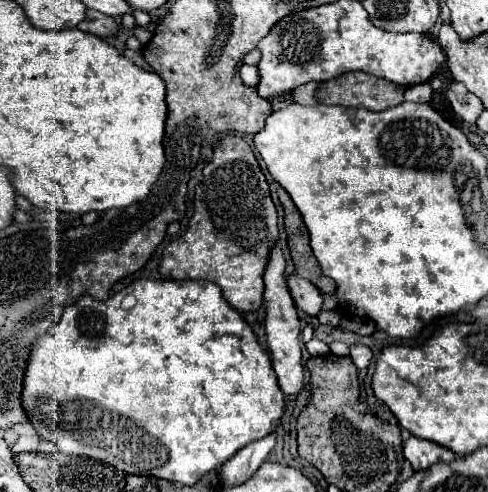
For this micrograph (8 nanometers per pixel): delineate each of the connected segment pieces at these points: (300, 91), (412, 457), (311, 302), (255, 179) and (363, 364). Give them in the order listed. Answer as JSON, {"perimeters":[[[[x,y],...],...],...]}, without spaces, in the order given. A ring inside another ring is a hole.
{"perimeters":[[[[310,82],[310,84],[304,84],[304,86],[298,86],[294,92],[292,92],[292,98],[296,104],[302,104],[302,106],[308,106],[308,104],[316,104],[314,100],[314,90],[316,90],[318,82]]],[[[410,436],[404,442],[404,458],[412,464],[414,470],[426,470],[436,462],[452,462],[458,456],[450,454],[450,450],[442,450],[442,446],[434,446],[434,442]]],[[[296,274],[288,276],[286,282],[288,282],[288,288],[290,288],[290,294],[292,294],[292,300],[294,300],[296,308],[300,312],[316,316],[320,312],[320,308],[322,308],[322,294],[320,294],[320,290],[314,284],[306,282],[304,278],[300,278]]],[[[228,134],[214,148],[214,156],[204,168],[204,180],[196,186],[194,214],[186,234],[164,248],[158,270],[164,278],[214,282],[222,288],[222,296],[232,308],[254,312],[262,306],[262,272],[268,250],[276,240],[276,206],[270,198],[268,182],[250,144]]],[[[354,344],[354,346],[350,348],[350,358],[354,360],[354,364],[356,364],[358,370],[364,370],[364,368],[368,368],[368,364],[370,364],[372,352],[370,352],[370,348],[364,346],[364,344]]]]}

